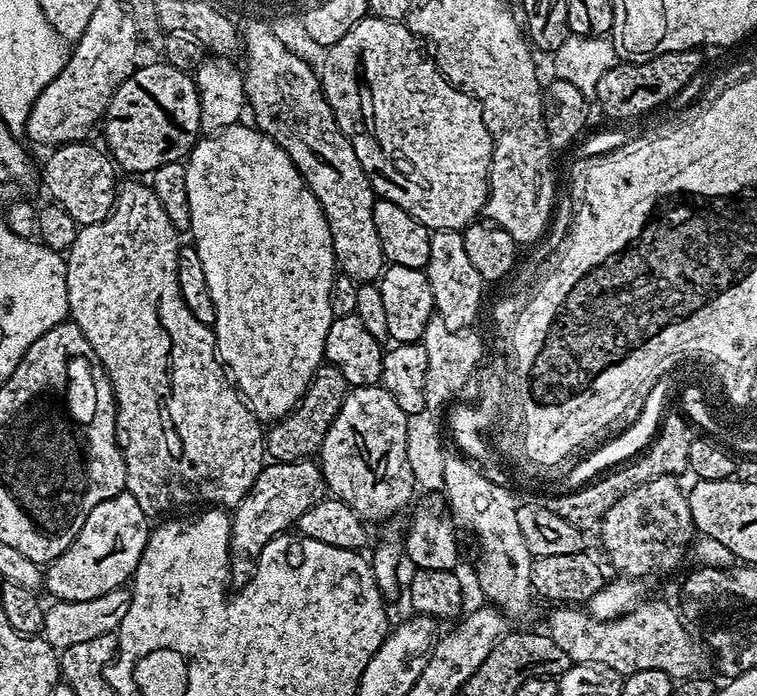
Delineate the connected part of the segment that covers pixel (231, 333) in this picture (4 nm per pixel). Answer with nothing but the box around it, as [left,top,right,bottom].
[184,122,338,422]

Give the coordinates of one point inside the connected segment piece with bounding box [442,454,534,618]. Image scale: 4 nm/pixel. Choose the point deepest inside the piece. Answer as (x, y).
(489, 511)

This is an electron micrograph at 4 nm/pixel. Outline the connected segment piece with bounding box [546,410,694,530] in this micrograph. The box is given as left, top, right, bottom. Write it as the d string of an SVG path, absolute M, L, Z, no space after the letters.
M669 411L663 417L663 421L654 439L639 455L632 459L575 488L572 491L561 491L559 494L552 494L547 497L546 503L554 514L566 518L575 528L587 530L595 529L606 510L622 498L622 494L628 494L633 488L640 486L642 482L648 482L659 476L679 477L680 472L689 471L690 442L694 438L693 425L679 411Z

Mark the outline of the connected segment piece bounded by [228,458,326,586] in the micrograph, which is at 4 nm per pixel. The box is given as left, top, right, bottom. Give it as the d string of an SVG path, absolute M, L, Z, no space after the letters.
M315 459L295 460L294 462L265 463L258 474L254 486L235 505L230 527L228 562L230 580L233 585L243 586L256 573L256 557L260 549L278 535L287 533L302 514L317 500L325 499L326 487L319 463Z

